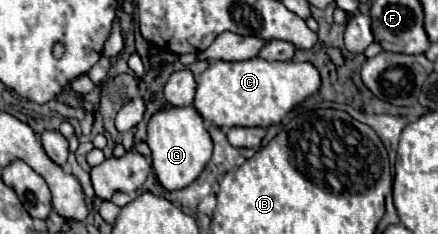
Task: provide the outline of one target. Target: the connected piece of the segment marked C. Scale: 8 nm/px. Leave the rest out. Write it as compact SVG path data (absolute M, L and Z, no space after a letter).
M250 58L244 62L212 62L198 78L194 108L204 118L216 124L218 128L234 128L234 126L262 126L268 128L272 124L280 124L280 120L294 108L304 102L308 96L318 92L320 74L308 62L268 62L262 58Z

